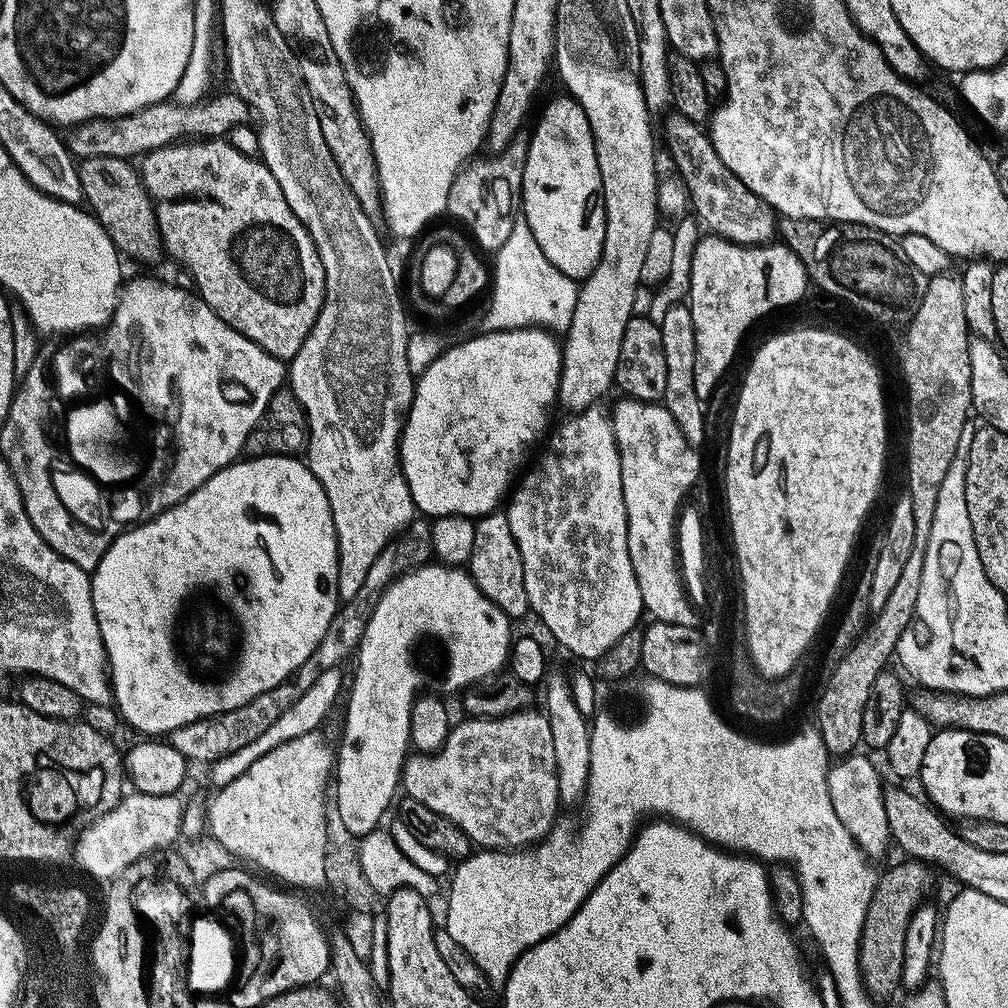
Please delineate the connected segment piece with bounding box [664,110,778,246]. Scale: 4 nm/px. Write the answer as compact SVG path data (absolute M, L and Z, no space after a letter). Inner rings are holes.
M672 110L669 111L667 115L668 114L669 116L664 120L664 140L668 143L668 152L672 155L672 160L676 163L677 170L680 171L677 172L679 179L683 180L685 188L688 189L691 211L693 213L696 211L696 213L694 213L695 219L699 221L711 235L720 236L723 240L749 246L767 245L778 232L777 213L772 211L772 207L768 205L765 200L758 198L758 194L754 194L754 190L747 188L747 186L724 165L722 158L717 157L709 133L705 131L701 125L696 124L690 118L686 118L686 114L682 114L681 112Z

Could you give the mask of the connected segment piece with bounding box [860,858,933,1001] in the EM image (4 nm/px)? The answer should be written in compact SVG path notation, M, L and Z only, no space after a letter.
M901 859L901 864L879 875L870 906L866 910L864 933L860 939L860 962L864 986L877 1001L892 996L902 984L902 962L906 950L906 930L912 915L925 903L924 895L932 884L933 869L922 860Z

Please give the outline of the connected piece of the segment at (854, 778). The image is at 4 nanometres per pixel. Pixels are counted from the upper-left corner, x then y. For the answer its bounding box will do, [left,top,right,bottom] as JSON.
[828,754,890,858]

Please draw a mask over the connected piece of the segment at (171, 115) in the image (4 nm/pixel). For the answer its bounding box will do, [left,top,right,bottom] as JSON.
[66,90,249,161]

